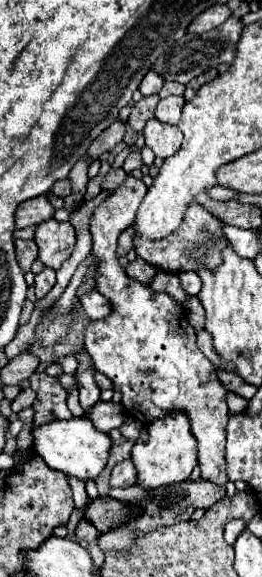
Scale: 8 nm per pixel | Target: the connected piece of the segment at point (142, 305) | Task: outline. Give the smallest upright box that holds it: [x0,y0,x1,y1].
[85,174,227,486]

